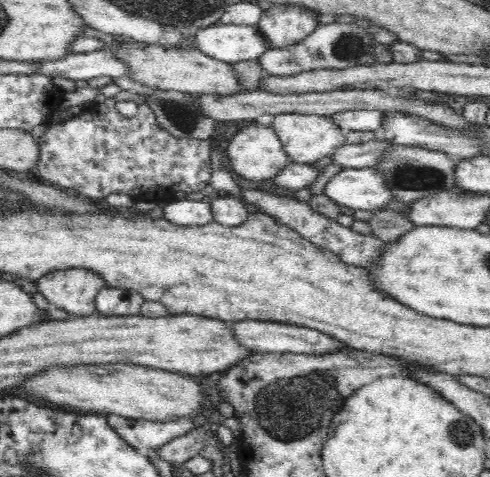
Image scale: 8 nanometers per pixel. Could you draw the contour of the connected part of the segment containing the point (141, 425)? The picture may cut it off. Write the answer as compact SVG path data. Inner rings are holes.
M112 413L105 414L105 417L120 438L135 449L158 449L165 442L178 438L197 426L192 418L176 418L168 422L158 422L142 418L124 418Z

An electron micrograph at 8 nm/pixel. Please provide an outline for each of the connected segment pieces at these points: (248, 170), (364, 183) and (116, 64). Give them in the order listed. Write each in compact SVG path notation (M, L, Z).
M252 124L238 131L227 147L226 156L230 160L230 168L246 180L274 179L274 176L290 163L288 153L282 147L278 133L271 127Z
M376 167L346 168L326 183L324 192L339 206L374 212L393 200L392 190L384 184L384 175Z
M106 48L87 53L70 53L60 60L40 60L38 77L52 79L54 76L84 84L86 80L98 76L128 76L128 65Z

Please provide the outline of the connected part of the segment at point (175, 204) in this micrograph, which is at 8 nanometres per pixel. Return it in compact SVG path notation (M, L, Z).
M171 198L162 204L163 218L180 226L205 226L214 221L210 203Z

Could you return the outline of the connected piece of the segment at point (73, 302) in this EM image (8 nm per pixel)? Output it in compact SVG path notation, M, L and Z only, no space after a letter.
M72 268L72 270L52 270L37 282L37 290L40 291L44 298L54 308L61 308L70 315L92 315L96 310L95 296L101 288L107 287L104 278L90 270L82 268Z

